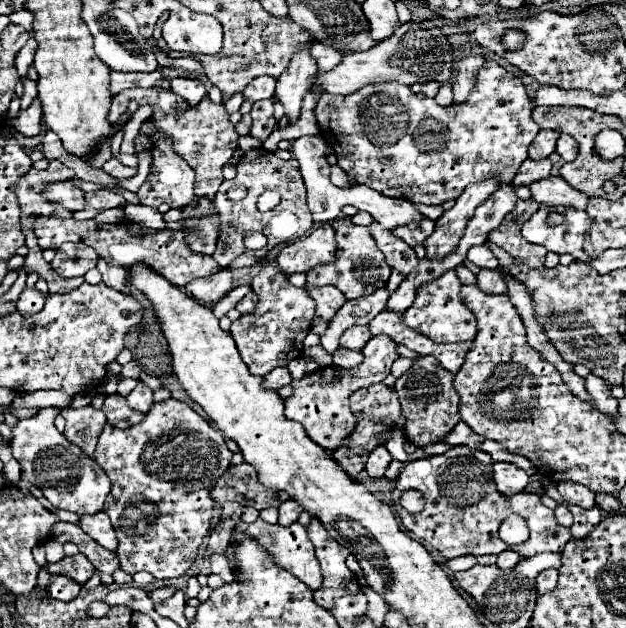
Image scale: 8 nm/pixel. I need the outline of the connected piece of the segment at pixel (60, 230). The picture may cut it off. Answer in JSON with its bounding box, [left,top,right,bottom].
[33,218,221,288]

